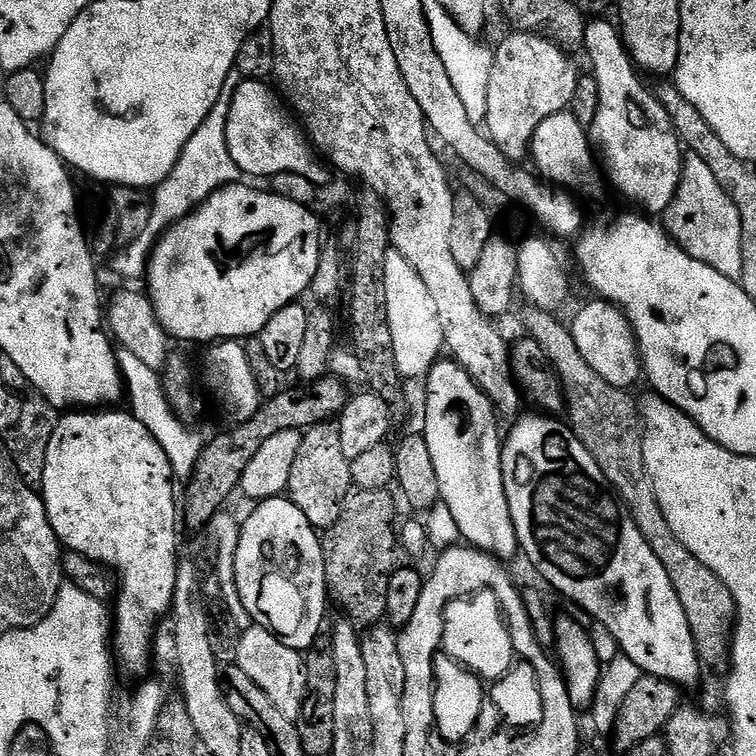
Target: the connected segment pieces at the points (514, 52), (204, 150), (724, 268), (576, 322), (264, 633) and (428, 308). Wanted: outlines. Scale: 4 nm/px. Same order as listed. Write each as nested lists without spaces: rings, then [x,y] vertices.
[[[513,31],[512,36],[508,36],[500,45],[495,45],[492,54],[492,65],[490,66],[490,102],[486,102],[486,135],[488,139],[495,142],[498,146],[498,150],[502,150],[502,154],[506,158],[513,162],[523,161],[523,156],[527,157],[530,152],[530,145],[534,134],[538,130],[538,126],[542,126],[542,122],[546,122],[546,118],[550,118],[554,114],[559,112],[567,112],[572,107],[572,99],[574,98],[574,89],[577,88],[580,81],[582,72],[581,69],[576,69],[576,64],[571,60],[569,53],[563,48],[559,48],[552,40],[549,40],[547,36],[539,32],[517,32]]]
[[[236,67],[230,70],[230,74],[226,74],[226,86],[222,86],[222,94],[218,94],[218,102],[214,102],[214,110],[206,114],[206,122],[192,135],[190,142],[186,142],[180,161],[172,170],[172,175],[155,189],[154,195],[158,203],[195,206],[204,197],[241,179],[240,167],[236,165],[234,158],[230,158],[230,146],[226,146],[226,122],[241,79],[240,71]]]
[[[688,154],[683,157],[680,185],[668,211],[663,213],[662,224],[676,245],[698,262],[706,262],[718,274],[739,281],[742,274],[742,218],[740,208],[734,206],[724,187],[714,178],[714,170],[702,158]]]
[[[592,298],[592,301],[570,320],[570,331],[574,342],[578,342],[578,351],[586,362],[590,362],[593,370],[598,370],[610,386],[631,389],[636,379],[641,379],[642,365],[640,363],[640,348],[636,344],[636,336],[627,316],[614,304],[606,300]]]
[[[248,626],[238,642],[238,658],[235,663],[246,670],[246,675],[254,678],[258,686],[262,686],[263,692],[270,697],[270,702],[274,702],[274,706],[278,706],[278,710],[286,714],[286,718],[295,721],[300,717],[306,690],[304,658],[301,653],[283,644],[268,628]]]
[[[395,250],[389,251],[384,271],[384,293],[389,303],[389,324],[393,332],[394,354],[397,368],[404,378],[416,380],[427,377],[432,365],[441,359],[444,348],[442,326],[438,326],[438,310],[422,278]]]

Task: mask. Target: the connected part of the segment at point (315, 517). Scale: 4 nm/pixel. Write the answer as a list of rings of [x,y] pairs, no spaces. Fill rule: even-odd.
[[[335,423],[316,424],[301,435],[298,458],[294,458],[294,466],[290,470],[286,496],[294,502],[294,506],[298,506],[298,510],[302,510],[302,514],[306,514],[306,522],[310,522],[312,528],[327,530],[330,526],[334,526],[334,522],[338,522],[338,514],[342,514],[342,506],[354,488],[350,474],[351,465],[352,461],[346,458],[346,454],[342,454],[342,434]]]

